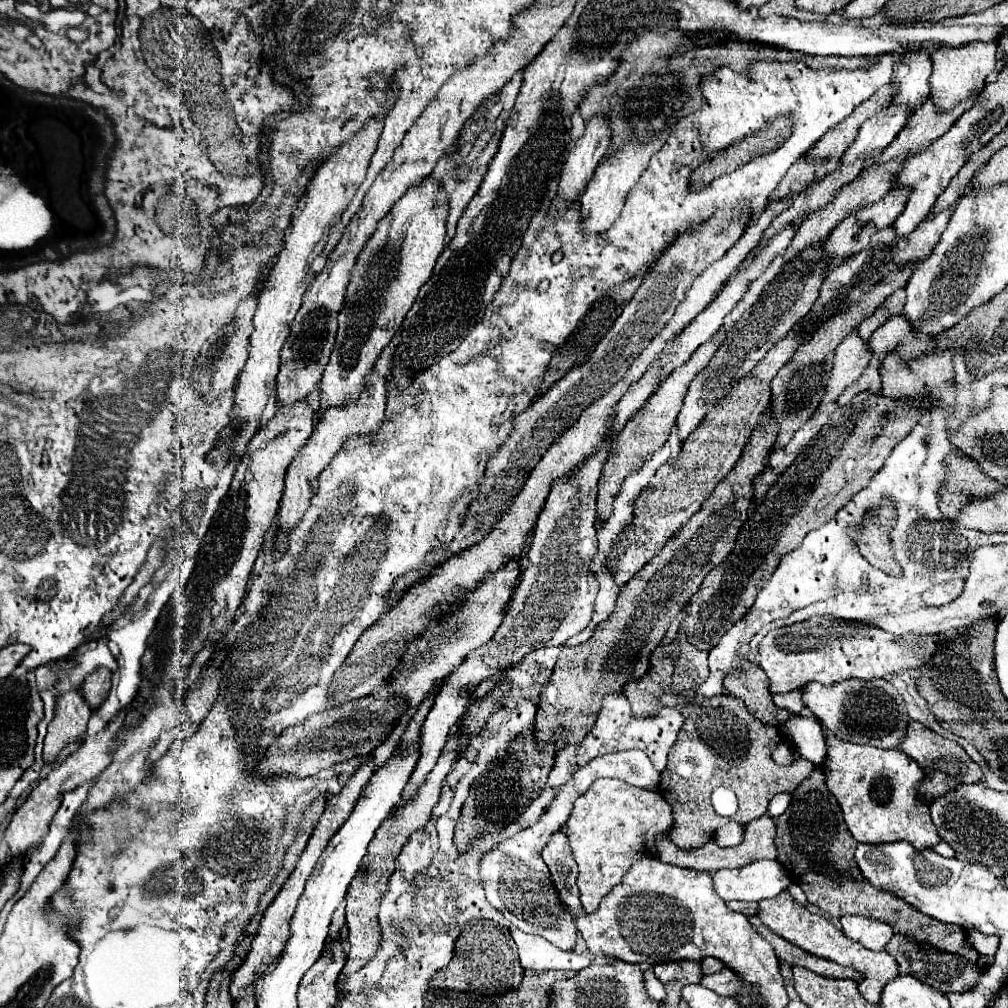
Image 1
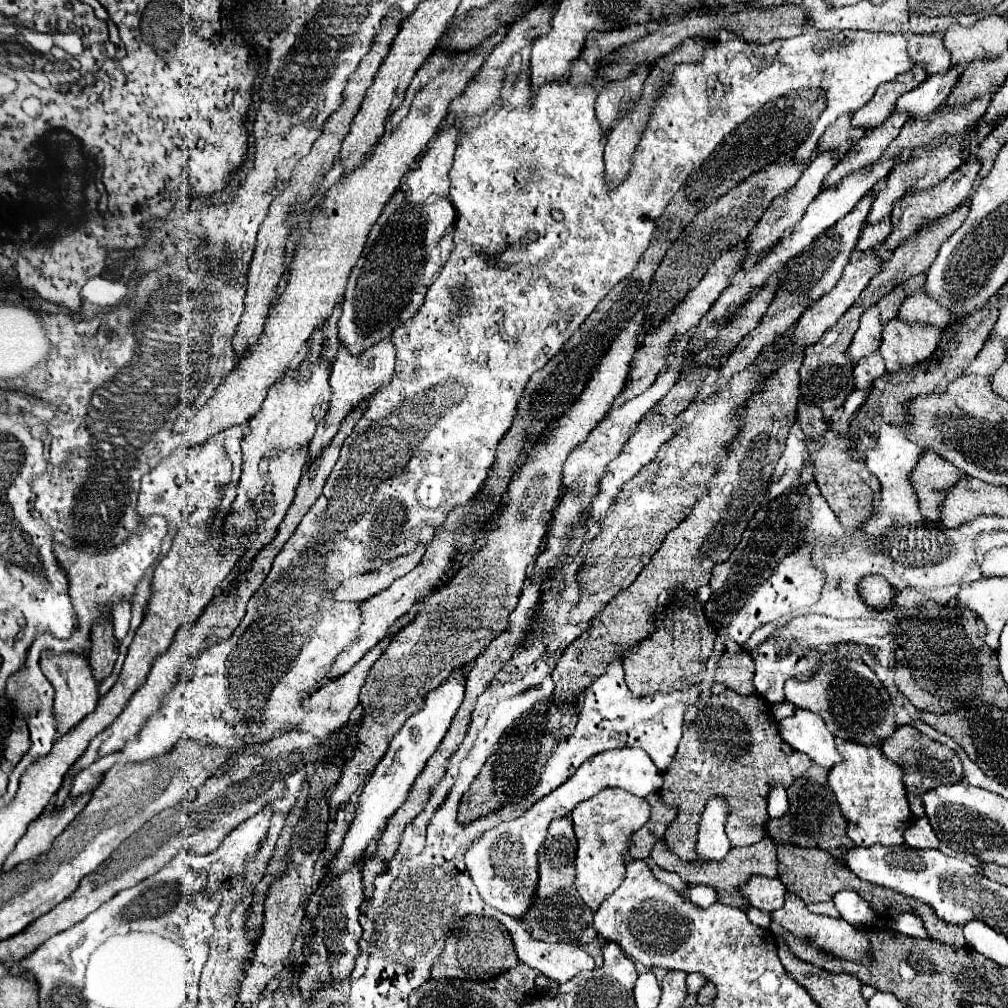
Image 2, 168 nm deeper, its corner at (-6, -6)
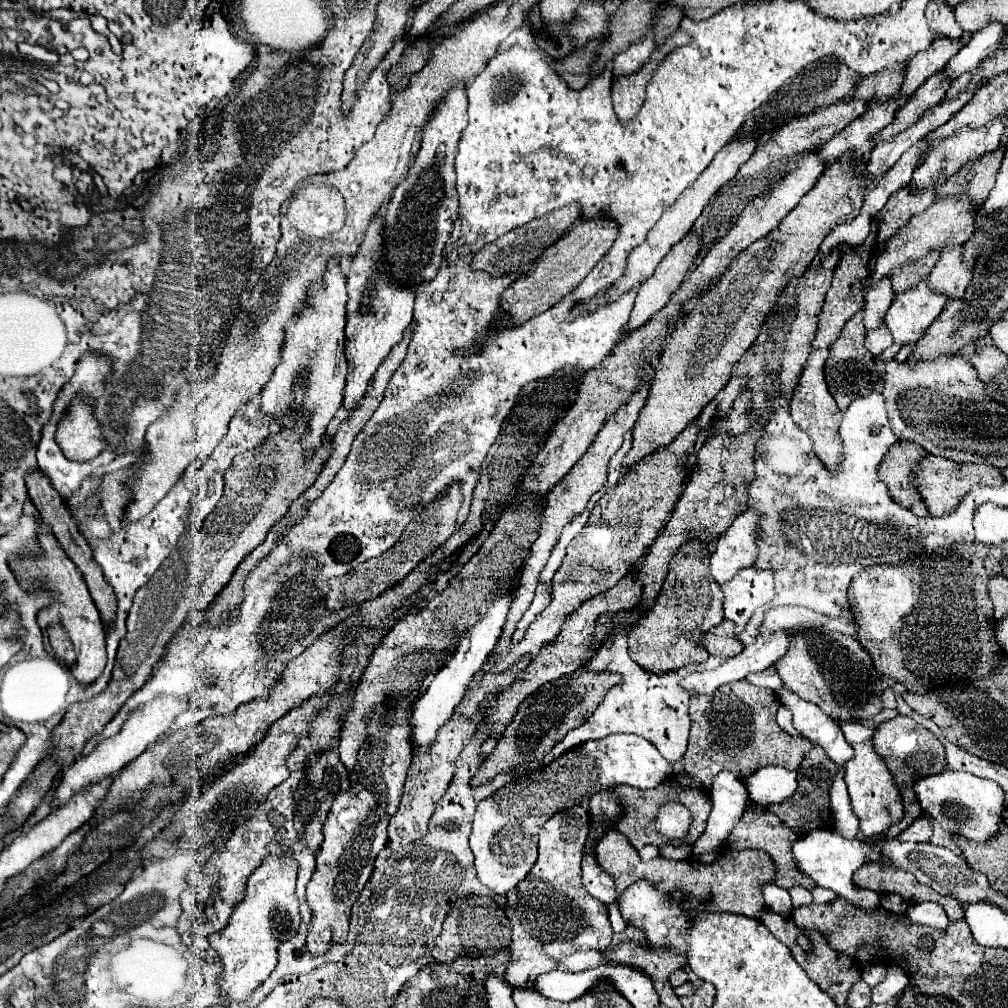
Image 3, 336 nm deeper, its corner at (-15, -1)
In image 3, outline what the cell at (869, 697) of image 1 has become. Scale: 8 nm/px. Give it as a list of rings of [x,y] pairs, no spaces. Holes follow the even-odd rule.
[[[808,627],[796,631],[796,641],[776,663],[776,669],[784,687],[794,691],[798,697],[816,703],[834,721],[854,723],[884,711],[880,701],[882,691],[878,691],[882,679],[868,657],[870,655],[856,639],[826,627]]]

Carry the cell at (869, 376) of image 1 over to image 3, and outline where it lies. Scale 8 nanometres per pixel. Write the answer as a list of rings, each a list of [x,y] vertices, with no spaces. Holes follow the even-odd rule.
[[[882,325],[882,327],[876,329],[876,331],[868,331],[868,333],[866,333],[866,349],[868,349],[870,353],[874,353],[874,357],[878,357],[878,355],[880,355],[884,349],[888,349],[892,343],[894,343],[894,341],[892,341],[892,335],[890,335],[890,331],[888,331],[886,325]]]

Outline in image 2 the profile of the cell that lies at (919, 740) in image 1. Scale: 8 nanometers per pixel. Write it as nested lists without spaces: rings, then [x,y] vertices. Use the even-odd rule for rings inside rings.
[[[899,726],[887,740],[883,740],[881,752],[883,752],[883,756],[887,756],[889,760],[893,760],[895,764],[899,764],[903,768],[903,784],[905,784],[905,792],[907,792],[907,802],[909,802],[911,814],[915,818],[925,816],[923,806],[919,804],[919,796],[923,792],[927,792],[927,788],[935,788],[939,784],[955,784],[955,782],[961,782],[961,778],[963,778],[961,760],[955,756],[955,752],[951,748],[931,740],[929,736],[923,736],[913,726]]]

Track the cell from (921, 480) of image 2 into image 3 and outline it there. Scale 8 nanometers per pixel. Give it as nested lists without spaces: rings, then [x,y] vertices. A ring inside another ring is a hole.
[[[898,441],[888,455],[884,457],[880,469],[878,469],[878,477],[888,485],[890,495],[904,505],[906,509],[910,509],[912,513],[926,517],[928,515],[928,507],[924,507],[920,493],[916,491],[914,485],[914,467],[916,463],[920,463],[920,459],[924,459],[928,453],[912,441]]]

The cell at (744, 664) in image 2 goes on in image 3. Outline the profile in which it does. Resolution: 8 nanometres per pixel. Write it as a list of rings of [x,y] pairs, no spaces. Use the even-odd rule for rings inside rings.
[[[724,619],[720,623],[720,627],[714,627],[712,631],[706,633],[704,637],[704,647],[710,655],[716,655],[716,657],[722,657],[722,659],[730,659],[732,655],[738,655],[744,645],[742,641],[736,637],[734,633],[734,623]]]

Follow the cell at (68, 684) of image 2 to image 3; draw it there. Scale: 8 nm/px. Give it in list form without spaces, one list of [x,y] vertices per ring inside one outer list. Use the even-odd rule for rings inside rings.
[[[40,523],[38,539],[40,539],[40,545],[44,549],[44,557],[42,559],[22,559],[22,561],[14,561],[10,565],[12,565],[12,569],[14,569],[14,573],[16,573],[18,581],[20,581],[20,585],[24,585],[24,587],[30,589],[34,583],[46,581],[46,587],[52,587],[52,589],[56,589],[60,593],[58,595],[58,599],[60,599],[58,605],[46,607],[46,609],[42,609],[38,613],[38,625],[40,625],[40,629],[44,633],[44,649],[50,655],[54,655],[52,645],[50,645],[50,639],[48,639],[48,627],[52,623],[60,623],[66,629],[66,633],[68,633],[68,637],[70,637],[70,641],[74,645],[74,651],[76,651],[76,665],[72,665],[70,671],[72,671],[72,675],[76,677],[76,681],[80,685],[88,687],[88,685],[92,685],[102,675],[102,671],[106,667],[106,649],[104,649],[106,629],[104,629],[104,625],[100,621],[100,615],[98,615],[96,605],[92,603],[92,597],[88,593],[88,587],[82,581],[80,571],[66,557],[64,549],[56,541],[56,537],[52,535],[52,531],[50,531],[48,525]]]

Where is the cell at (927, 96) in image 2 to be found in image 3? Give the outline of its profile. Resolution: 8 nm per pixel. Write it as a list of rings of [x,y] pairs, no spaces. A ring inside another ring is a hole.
[[[990,23],[988,27],[984,27],[982,31],[972,35],[972,39],[946,63],[946,67],[944,67],[946,77],[956,79],[964,73],[974,71],[980,61],[994,55],[1002,47],[1004,31],[1006,31],[1006,27],[1002,27],[1000,23]]]

